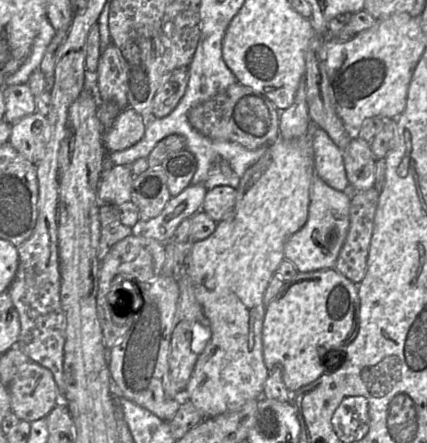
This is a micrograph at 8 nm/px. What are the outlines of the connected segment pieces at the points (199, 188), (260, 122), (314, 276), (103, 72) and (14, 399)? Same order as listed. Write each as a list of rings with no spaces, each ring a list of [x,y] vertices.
[[[190,184],[180,194],[171,197],[158,216],[149,221],[138,221],[136,227],[131,227],[133,233],[160,243],[168,242],[184,219],[201,210],[207,191],[203,185]]]
[[[235,82],[210,99],[193,105],[187,112],[190,125],[215,141],[232,141],[255,150],[279,138],[279,111],[264,95]]]
[[[329,268],[306,273],[297,273],[290,281],[285,282],[274,299],[265,307],[265,316],[262,328],[263,359],[269,370],[281,370],[282,380],[290,392],[297,392],[301,387],[317,380],[322,374],[331,371],[341,363],[341,356],[347,346],[355,339],[359,330],[360,301],[357,284],[340,274],[336,269]]]
[[[113,42],[101,53],[96,73],[101,100],[114,102],[121,110],[128,108],[126,62]]]
[[[36,362],[22,368],[8,387],[11,409],[20,420],[45,418],[57,405],[58,386],[52,372]]]

